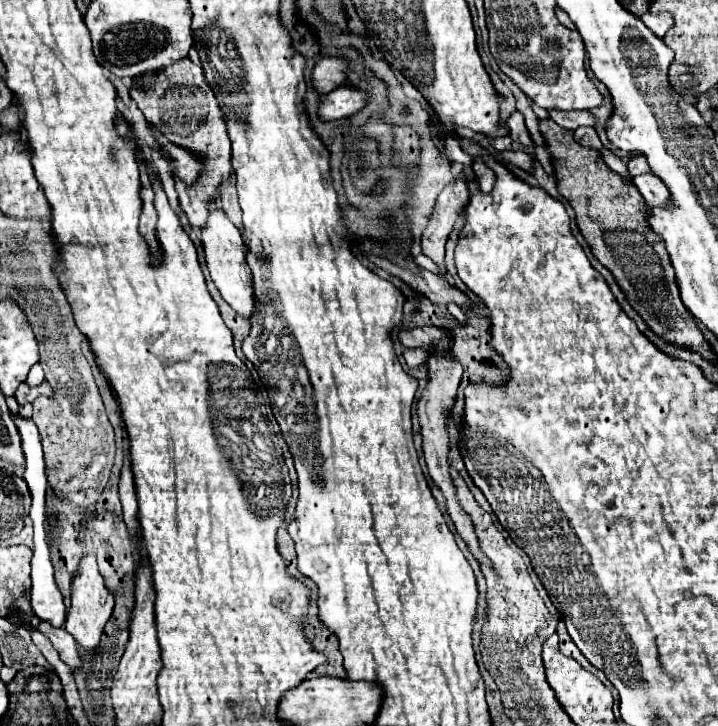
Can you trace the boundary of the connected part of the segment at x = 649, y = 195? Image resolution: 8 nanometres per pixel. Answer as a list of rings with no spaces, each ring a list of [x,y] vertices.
[[[638,175],[632,179],[632,183],[638,187],[638,191],[642,193],[648,207],[670,205],[670,191],[666,189],[666,185],[662,185],[662,181],[658,181],[658,177]]]

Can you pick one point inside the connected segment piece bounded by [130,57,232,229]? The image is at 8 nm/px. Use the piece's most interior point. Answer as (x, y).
(177, 100)

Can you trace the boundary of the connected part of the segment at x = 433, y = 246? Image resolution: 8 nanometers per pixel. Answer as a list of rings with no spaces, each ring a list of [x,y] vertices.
[[[458,175],[458,179],[440,193],[438,197],[440,207],[436,207],[434,217],[430,219],[430,225],[422,235],[422,253],[428,255],[432,261],[436,261],[442,271],[446,271],[444,243],[450,231],[454,229],[458,217],[462,215],[466,201],[468,201],[468,187],[464,183],[464,175]]]

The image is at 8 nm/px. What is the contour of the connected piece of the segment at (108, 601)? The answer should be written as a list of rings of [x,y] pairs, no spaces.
[[[86,555],[80,561],[80,569],[78,569],[74,583],[72,583],[72,607],[68,611],[68,619],[66,619],[66,625],[64,625],[66,631],[72,633],[72,637],[76,639],[76,643],[82,649],[86,649],[86,651],[96,649],[98,643],[100,643],[102,629],[112,615],[112,607],[114,607],[114,597],[104,585],[104,579],[98,571],[96,559],[94,559],[94,555]]]

